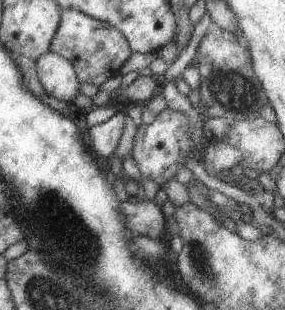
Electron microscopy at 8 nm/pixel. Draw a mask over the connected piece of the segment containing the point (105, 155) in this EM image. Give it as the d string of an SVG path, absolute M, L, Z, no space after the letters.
M119 99L116 103L117 111L111 119L90 127L87 131L89 138L89 149L93 155L102 163L109 159L119 143L123 125L125 125L126 104Z

